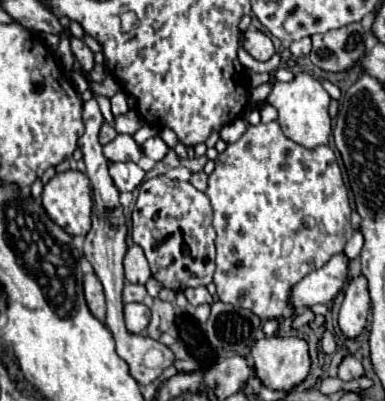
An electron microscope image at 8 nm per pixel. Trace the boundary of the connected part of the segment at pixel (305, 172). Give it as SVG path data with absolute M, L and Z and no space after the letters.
M260 122L258 126L248 126L246 132L242 134L240 140L228 144L228 148L224 152L218 154L216 158L216 168L210 174L208 180L208 188L206 188L206 196L212 202L212 210L214 210L214 228L216 228L216 274L214 274L214 284L218 290L218 298L222 302L252 310L256 316L260 316L262 320L278 320L278 318L290 318L294 316L294 306L290 304L290 294L292 288L312 270L324 266L328 262L328 258L332 258L332 254L338 254L344 250L348 238L352 236L352 224L350 224L350 202L348 202L348 190L344 186L342 180L342 172L340 166L336 162L334 152L328 146L316 146L316 148L304 148L300 144L296 144L294 140L290 140L288 136L284 136L282 128L278 122Z

